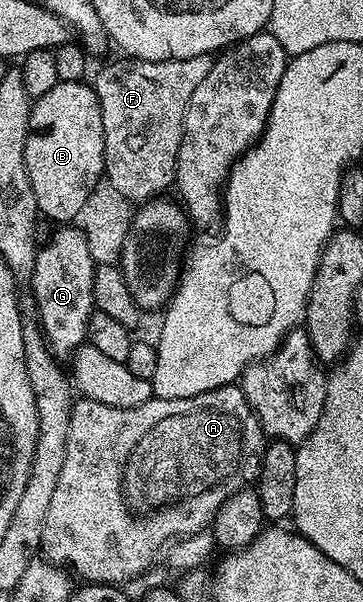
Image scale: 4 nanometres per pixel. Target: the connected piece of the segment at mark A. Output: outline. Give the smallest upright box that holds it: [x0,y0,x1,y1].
[41,385,265,585]

